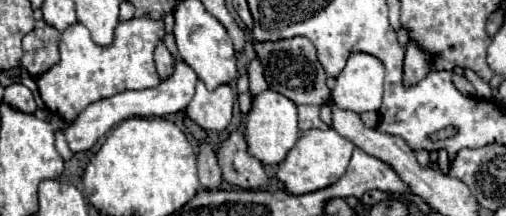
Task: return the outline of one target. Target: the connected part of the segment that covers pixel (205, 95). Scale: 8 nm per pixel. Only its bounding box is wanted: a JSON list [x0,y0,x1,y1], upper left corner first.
[187,80,235,130]

